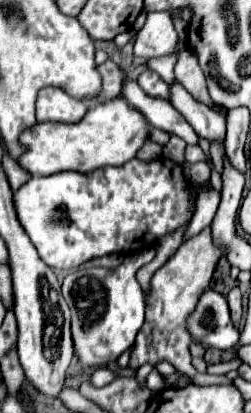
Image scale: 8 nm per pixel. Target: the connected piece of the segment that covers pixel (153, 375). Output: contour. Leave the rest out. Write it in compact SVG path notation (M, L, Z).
M154 368L146 379L147 387L155 392L166 389L163 376Z

